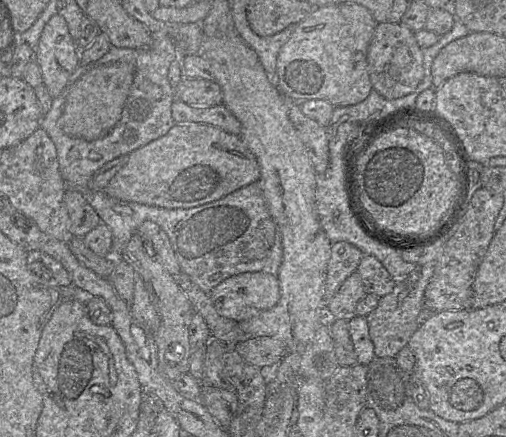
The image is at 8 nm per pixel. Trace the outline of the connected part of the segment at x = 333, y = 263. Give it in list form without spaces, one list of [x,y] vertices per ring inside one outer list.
[[[339,241],[332,243],[331,256],[327,265],[326,279],[324,282],[324,309],[326,315],[326,308],[330,300],[336,294],[342,283],[354,272],[362,259],[363,253],[354,245]]]

